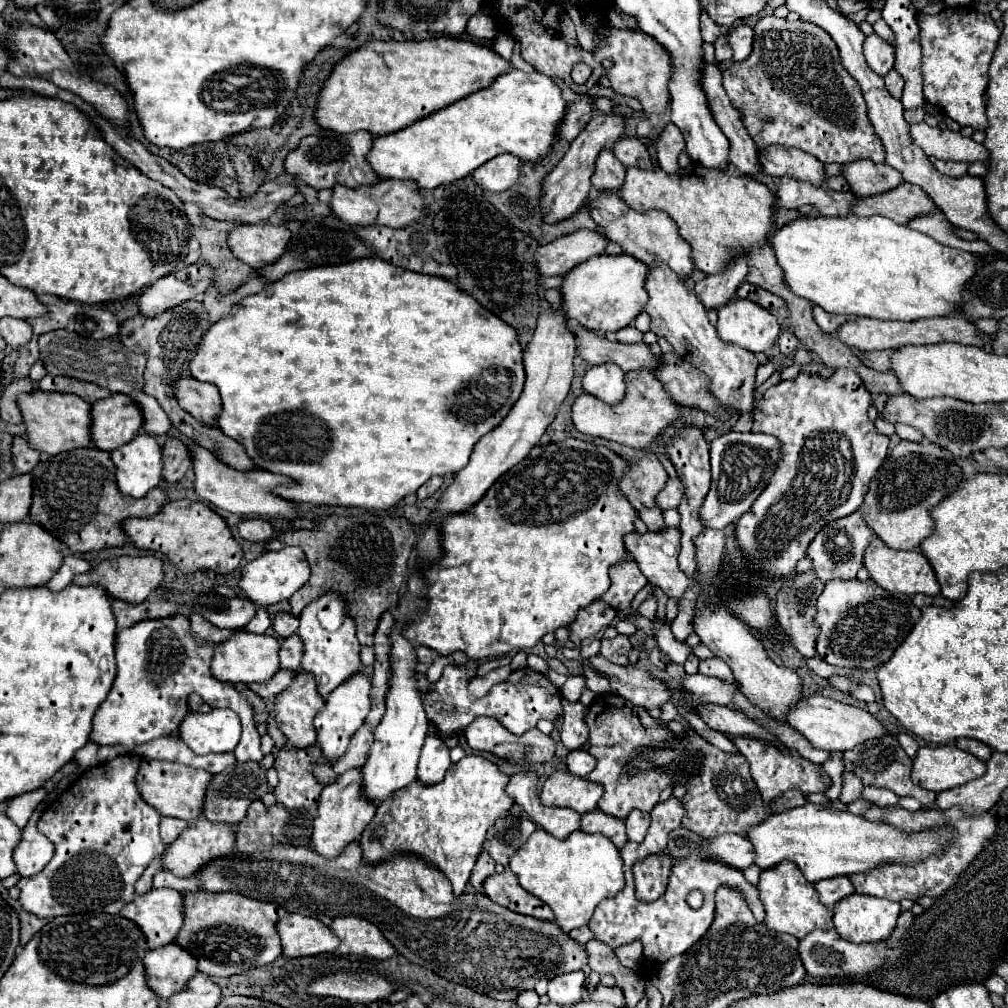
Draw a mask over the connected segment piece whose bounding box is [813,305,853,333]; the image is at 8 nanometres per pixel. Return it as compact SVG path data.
M813 307L813 319L817 321L817 325L825 331L825 333L835 333L843 323L847 323L849 319L853 317L845 317L845 315L833 315L833 313L827 313L823 311L821 307Z

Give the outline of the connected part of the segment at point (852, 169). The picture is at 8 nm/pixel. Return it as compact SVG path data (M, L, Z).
M859 159L841 165L841 171L851 191L859 197L871 197L897 187L897 183L903 183L901 175L893 171L893 167L887 163L873 163L871 159Z

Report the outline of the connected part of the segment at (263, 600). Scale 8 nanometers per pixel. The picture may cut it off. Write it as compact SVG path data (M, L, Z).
M283 547L281 551L263 553L255 561L247 563L241 569L239 589L241 589L241 595L247 597L257 607L271 607L281 601L287 601L307 579L309 579L309 567L303 551L297 547Z

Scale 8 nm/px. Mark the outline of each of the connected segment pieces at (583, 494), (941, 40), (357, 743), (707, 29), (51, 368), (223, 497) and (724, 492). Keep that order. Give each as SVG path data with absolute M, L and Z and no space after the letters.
M565 439L561 443L545 443L533 447L521 463L517 463L511 471L501 475L489 487L487 495L483 495L479 503L475 503L469 511L463 511L461 515L449 515L449 519L441 523L441 547L445 547L445 559L441 559L441 563L433 563L433 567L425 567L425 579L429 579L429 611L425 611L425 617L421 617L417 623L411 623L409 629L405 629L405 639L417 645L425 645L445 657L461 651L467 655L467 659L477 661L485 657L499 657L511 651L531 649L537 641L541 641L543 635L553 633L559 627L567 627L575 619L579 609L597 601L609 589L609 567L621 559L627 559L623 537L635 531L633 519L637 517L637 511L619 489L625 467L627 463L619 455L615 455L607 447L597 447L589 441Z
M969 7L943 9L939 15L921 15L921 47L923 47L923 95L939 111L949 115L959 125L985 131L985 89L987 67L997 47L1001 31L991 15L979 13Z
M361 725L357 729L357 735L353 735L347 753L335 763L335 767L333 767L335 773L341 775L341 773L345 773L349 769L361 767L365 763L365 759L367 759L371 743L373 743L373 729L367 727L367 725Z
M701 13L701 33L707 43L715 43L715 39L721 35L721 27L709 15Z
M65 329L51 331L39 337L39 351L41 351L41 361L45 369L51 375L65 375L73 377L79 381L89 381L101 387L107 387L111 393L123 393L131 395L133 403L139 405L141 415L143 415L143 429L149 435L167 435L171 431L171 421L157 403L157 399L149 399L143 393L143 369L145 369L145 355L133 353L127 349L121 341L119 345L115 339L105 339L105 341L91 341L91 339L81 339L77 333L67 333Z
M199 445L189 447L189 455L193 459L193 469L195 469L195 493L203 499L213 503L219 509L225 509L229 513L235 513L239 517L249 517L249 515L285 515L289 519L295 519L297 513L293 505L285 499L279 499L273 495L273 487L279 483L291 483L291 479L285 475L275 475L269 471L237 471L231 467L225 467L213 453L205 451Z
M729 431L711 441L711 489L701 505L701 523L707 529L725 529L751 509L779 461L779 441L763 433Z

